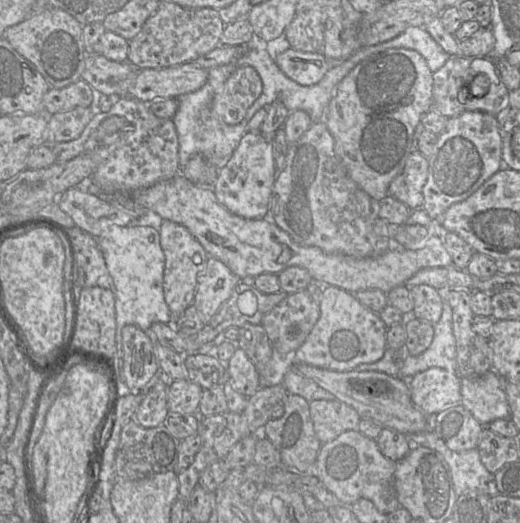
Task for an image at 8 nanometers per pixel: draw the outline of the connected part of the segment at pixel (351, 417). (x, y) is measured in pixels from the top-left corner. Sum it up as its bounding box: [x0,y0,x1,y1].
[309,400,361,444]

